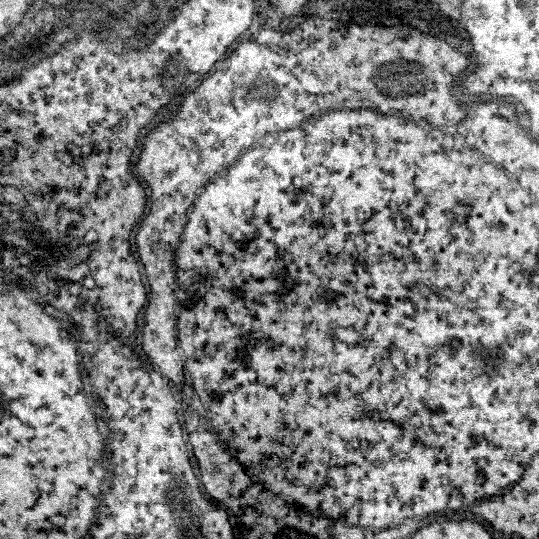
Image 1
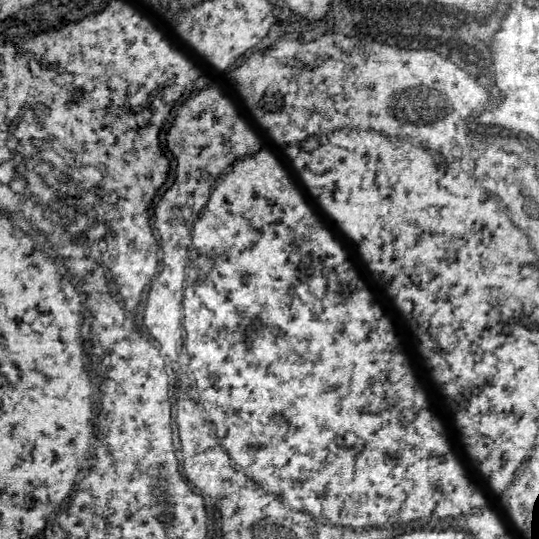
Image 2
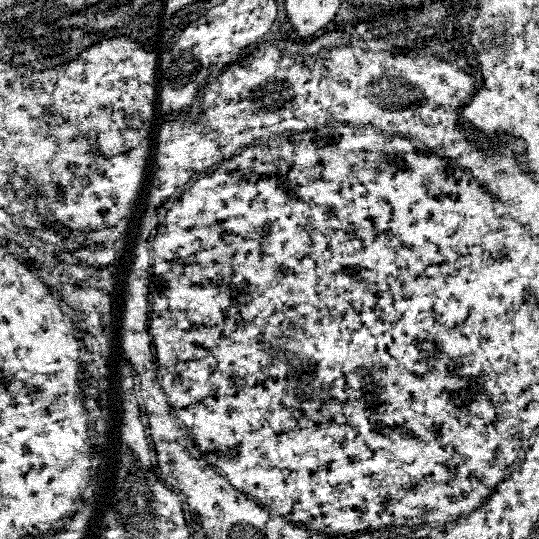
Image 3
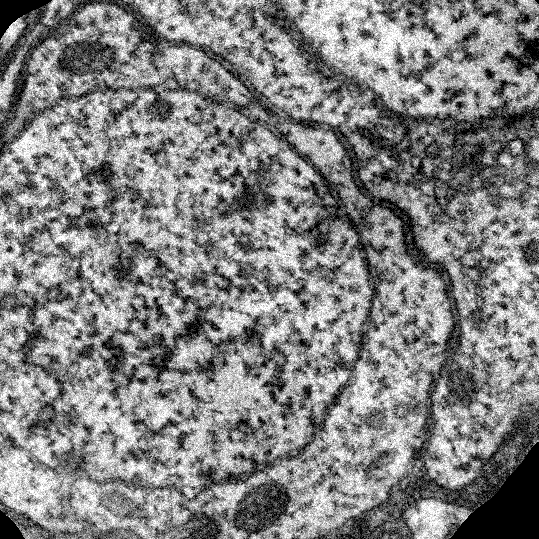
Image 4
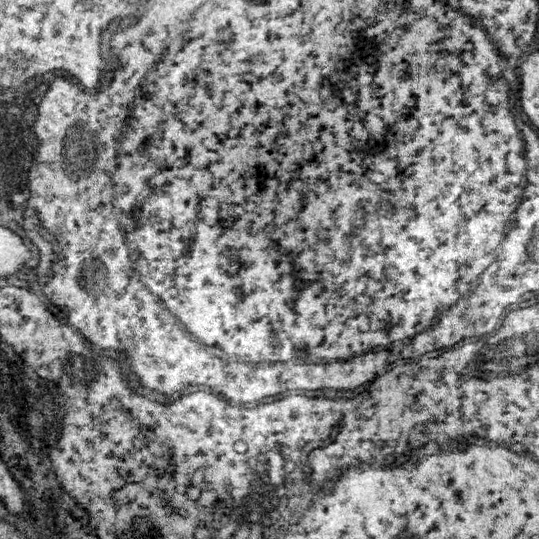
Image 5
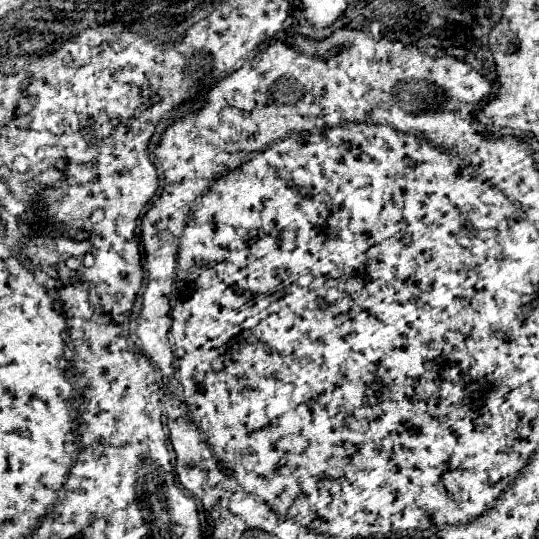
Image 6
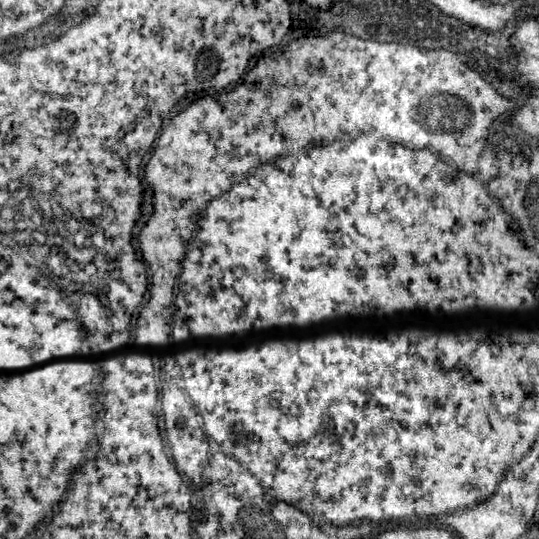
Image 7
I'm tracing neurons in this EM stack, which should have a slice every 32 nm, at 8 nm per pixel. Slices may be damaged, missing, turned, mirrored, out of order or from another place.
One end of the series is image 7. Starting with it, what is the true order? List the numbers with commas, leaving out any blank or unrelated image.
7, 4, 2, 1, 6, 5, 3

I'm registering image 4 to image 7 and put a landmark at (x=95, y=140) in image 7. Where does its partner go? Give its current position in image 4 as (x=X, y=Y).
(x=498, y=260)

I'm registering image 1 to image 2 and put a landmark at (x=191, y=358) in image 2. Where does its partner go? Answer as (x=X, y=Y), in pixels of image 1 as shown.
(x=193, y=378)

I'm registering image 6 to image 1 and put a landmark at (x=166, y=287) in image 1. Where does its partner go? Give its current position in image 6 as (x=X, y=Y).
(x=165, y=273)

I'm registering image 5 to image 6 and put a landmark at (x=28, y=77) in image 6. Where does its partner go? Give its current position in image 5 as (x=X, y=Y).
(x=111, y=534)

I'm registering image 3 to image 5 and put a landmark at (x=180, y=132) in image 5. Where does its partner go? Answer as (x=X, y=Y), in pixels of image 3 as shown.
(x=409, y=197)

